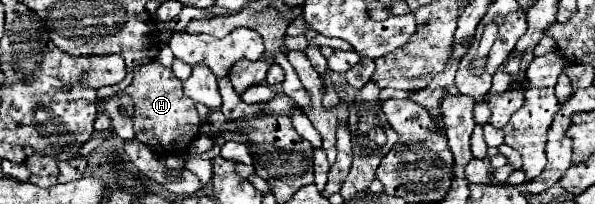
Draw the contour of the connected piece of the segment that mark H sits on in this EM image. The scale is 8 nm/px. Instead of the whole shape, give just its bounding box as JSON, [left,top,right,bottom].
[125,59,201,157]

